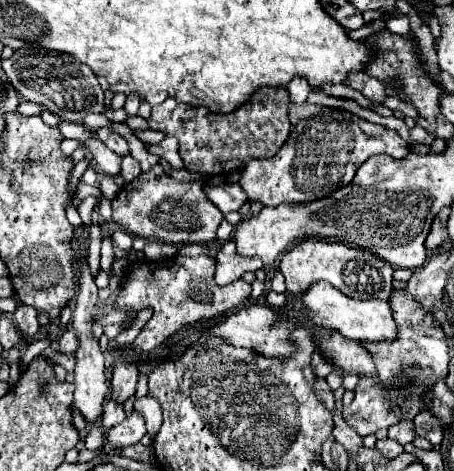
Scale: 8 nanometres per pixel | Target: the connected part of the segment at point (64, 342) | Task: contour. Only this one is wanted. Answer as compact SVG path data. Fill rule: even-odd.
M66 330L59 339L60 352L75 352L76 351L76 338L72 330Z

